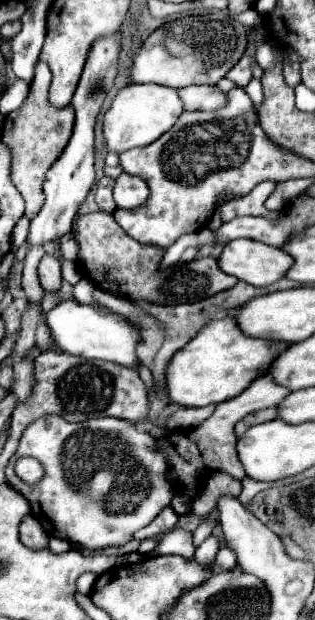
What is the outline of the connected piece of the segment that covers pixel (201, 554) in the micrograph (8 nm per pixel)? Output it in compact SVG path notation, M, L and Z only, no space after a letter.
M209 536L209 538L197 548L197 552L195 552L195 560L199 560L201 566L211 568L211 564L215 562L215 554L217 554L217 550L219 550L219 542L217 542L217 538L215 538L215 536Z

